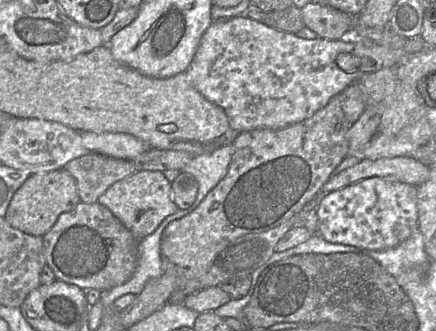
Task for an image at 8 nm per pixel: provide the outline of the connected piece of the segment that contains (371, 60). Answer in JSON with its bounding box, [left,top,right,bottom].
[185,17,410,133]

